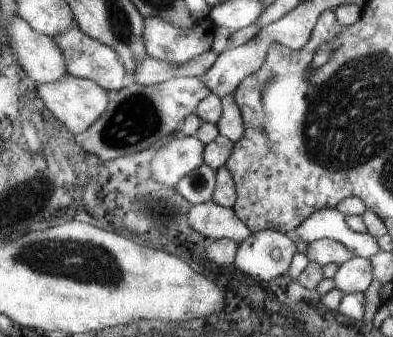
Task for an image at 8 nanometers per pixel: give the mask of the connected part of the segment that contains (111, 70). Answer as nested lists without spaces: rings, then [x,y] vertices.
[[[78,25],[70,26],[64,34],[56,34],[51,39],[54,40],[54,44],[58,46],[58,50],[64,56],[66,73],[84,80],[91,80],[106,92],[120,90],[120,88],[128,84],[129,78],[124,66],[122,66],[122,62],[118,60],[118,54],[112,48],[102,46],[100,42],[92,40],[90,36],[86,36],[78,28]]]

